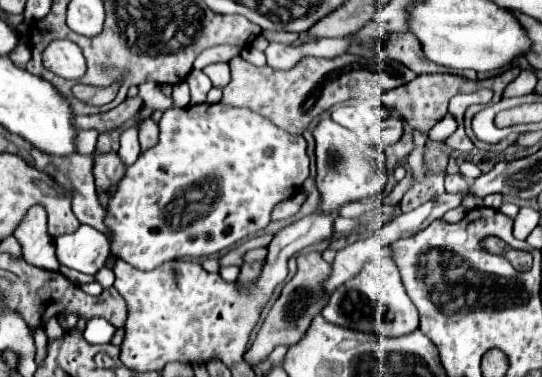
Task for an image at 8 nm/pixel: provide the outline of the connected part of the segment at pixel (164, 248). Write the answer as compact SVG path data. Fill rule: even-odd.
M222 103L168 109L160 119L158 145L142 153L136 163L128 167L126 177L110 195L106 207L110 253L144 271L170 259L216 255L266 229L274 205L296 195L308 175L306 139L278 129L278 125L250 109L228 107Z

